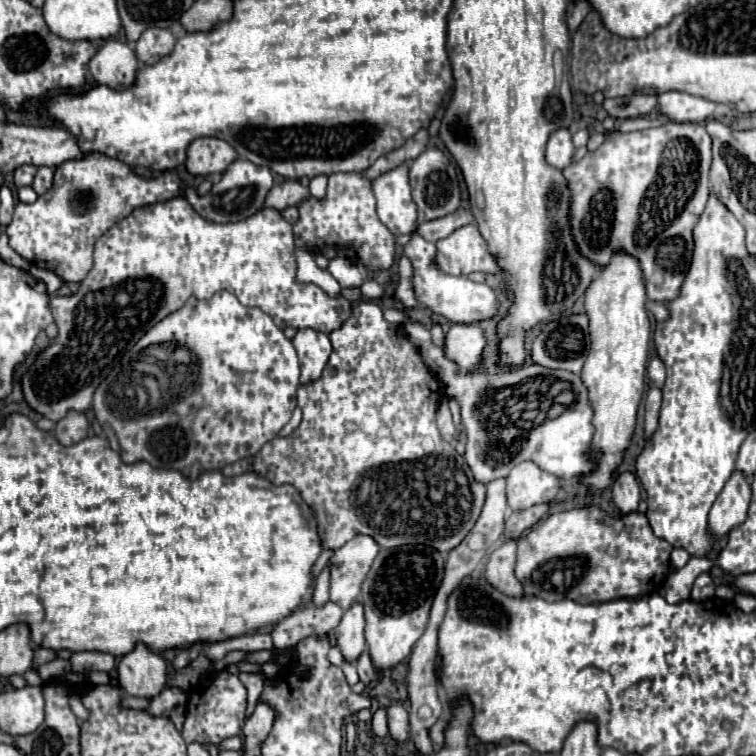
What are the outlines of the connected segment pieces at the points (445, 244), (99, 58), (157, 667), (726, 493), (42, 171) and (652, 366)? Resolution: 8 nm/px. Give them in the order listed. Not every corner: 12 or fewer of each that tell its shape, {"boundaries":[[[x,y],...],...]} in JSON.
{"boundaries":[[[474,223],[436,241],[446,275],[506,275]],[[108,39],[90,59],[100,85],[126,89],[136,79],[136,53]],[[144,643],[118,661],[126,695],[156,697],[166,661]],[[734,471],[710,509],[712,537],[742,525],[750,481]],[[38,167],[32,189],[38,195],[52,187],[50,167]],[[656,357],[648,363],[648,379],[662,389],[666,371]]]}

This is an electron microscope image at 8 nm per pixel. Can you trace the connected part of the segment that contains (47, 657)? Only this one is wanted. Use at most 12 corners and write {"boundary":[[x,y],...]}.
{"boundary":[[34,647],[32,671],[40,665],[54,661],[58,655],[52,649]]}

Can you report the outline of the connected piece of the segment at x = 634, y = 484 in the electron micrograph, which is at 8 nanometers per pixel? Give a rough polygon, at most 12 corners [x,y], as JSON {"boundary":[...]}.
{"boundary":[[632,473],[612,485],[616,507],[628,515],[638,509],[640,485]]}

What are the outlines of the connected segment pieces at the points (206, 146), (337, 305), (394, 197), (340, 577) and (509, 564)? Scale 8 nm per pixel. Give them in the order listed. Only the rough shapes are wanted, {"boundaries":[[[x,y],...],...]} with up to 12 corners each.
{"boundaries":[[[222,139],[188,145],[190,175],[222,173],[236,151]],[[184,197],[96,241],[20,385],[86,413],[148,329],[216,291],[330,335],[352,303],[296,279],[270,207],[226,225]],[[406,163],[376,177],[380,221],[394,235],[418,229]],[[356,535],[328,561],[330,601],[348,609],[380,547]],[[506,537],[484,565],[490,585],[522,597],[514,577],[516,541]]]}

